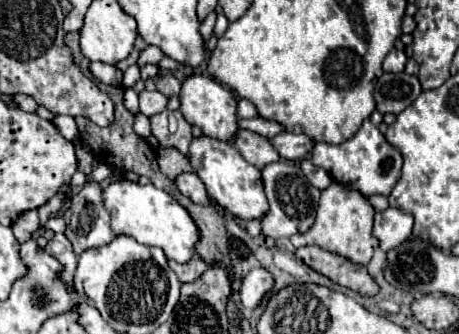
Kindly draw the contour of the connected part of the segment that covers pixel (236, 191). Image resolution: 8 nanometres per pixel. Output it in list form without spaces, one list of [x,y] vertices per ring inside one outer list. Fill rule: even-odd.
[[[205,135],[199,139],[193,139],[191,165],[201,177],[201,181],[205,183],[209,197],[215,199],[217,205],[231,211],[235,217],[243,221],[251,221],[251,219],[261,221],[267,215],[269,203],[265,197],[265,189],[263,189],[261,169],[255,165],[249,165],[233,145],[205,137]]]

